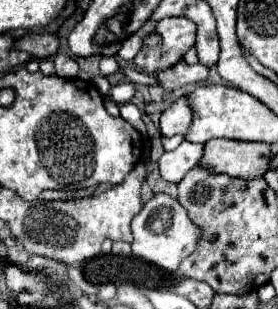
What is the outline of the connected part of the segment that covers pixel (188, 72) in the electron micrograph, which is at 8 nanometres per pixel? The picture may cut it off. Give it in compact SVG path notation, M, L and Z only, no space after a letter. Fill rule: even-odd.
M181 60L177 66L173 66L165 72L159 72L157 80L163 88L175 90L175 88L191 84L191 82L201 82L201 80L207 78L207 74L209 74L207 66L201 66L201 64L189 66L189 64L185 64L185 60Z

